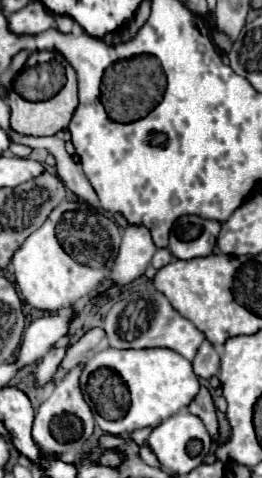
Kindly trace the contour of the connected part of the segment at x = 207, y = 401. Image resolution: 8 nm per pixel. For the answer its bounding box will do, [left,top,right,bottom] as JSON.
[188,386,218,440]

